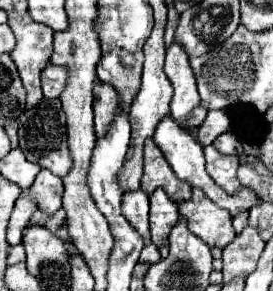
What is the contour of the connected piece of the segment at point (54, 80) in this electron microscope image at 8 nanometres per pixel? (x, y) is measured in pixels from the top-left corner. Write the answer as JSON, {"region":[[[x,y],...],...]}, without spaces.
{"region":[[[47,65],[43,75],[41,75],[41,85],[43,85],[43,95],[47,99],[55,99],[61,95],[63,85],[67,79],[67,71],[65,67],[57,67],[57,65]]]}

